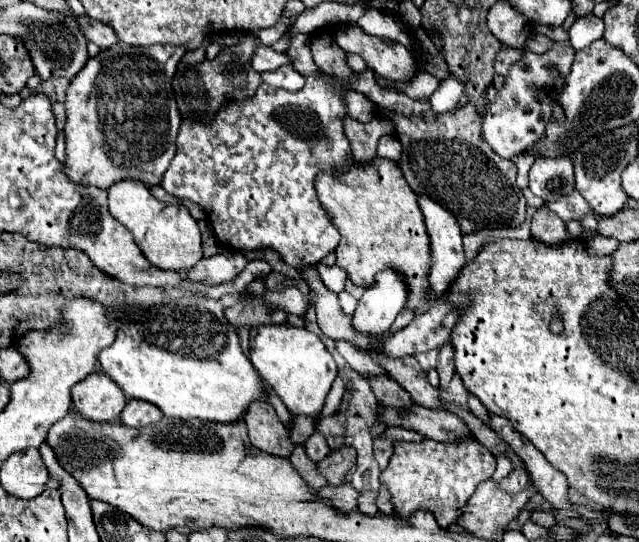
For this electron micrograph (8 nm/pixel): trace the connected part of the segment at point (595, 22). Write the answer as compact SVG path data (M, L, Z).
M579 16L569 30L569 40L575 52L591 46L603 36L603 20L597 16Z

